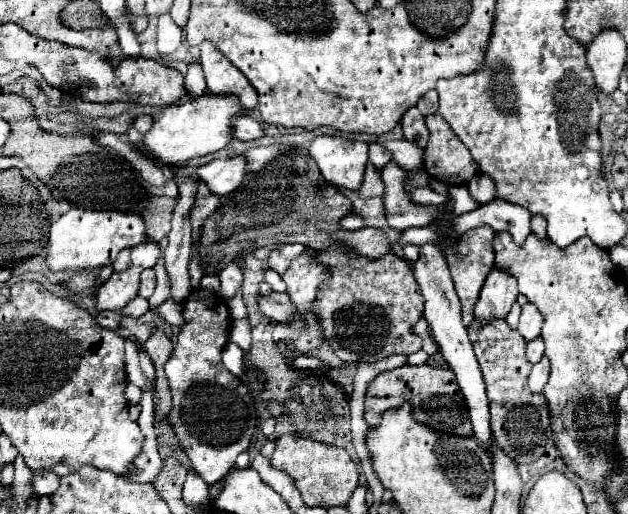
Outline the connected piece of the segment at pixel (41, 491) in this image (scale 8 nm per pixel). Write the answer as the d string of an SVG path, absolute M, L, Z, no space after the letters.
M39 471L39 475L33 475L31 479L33 485L33 497L45 497L51 495L51 491L55 491L55 487L59 487L59 477L53 471Z

